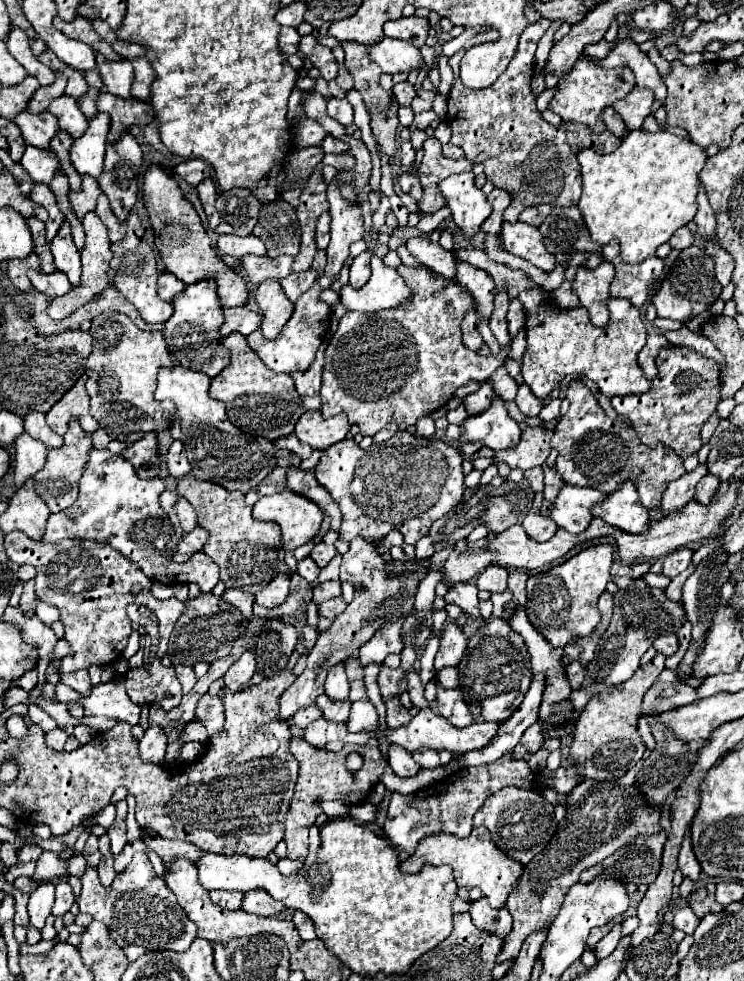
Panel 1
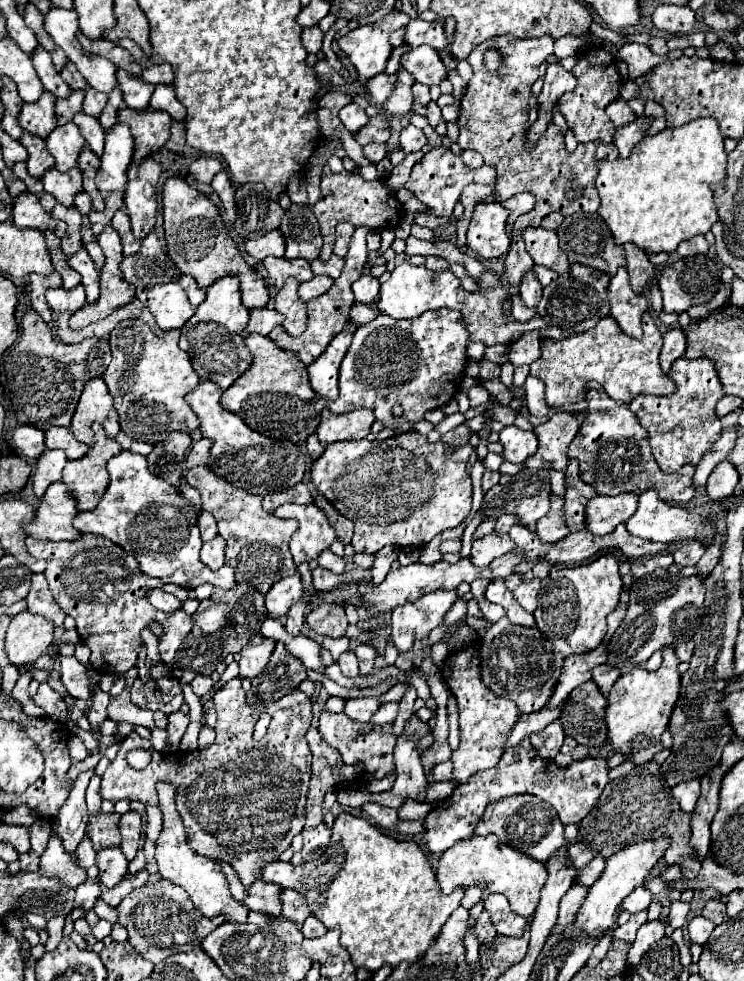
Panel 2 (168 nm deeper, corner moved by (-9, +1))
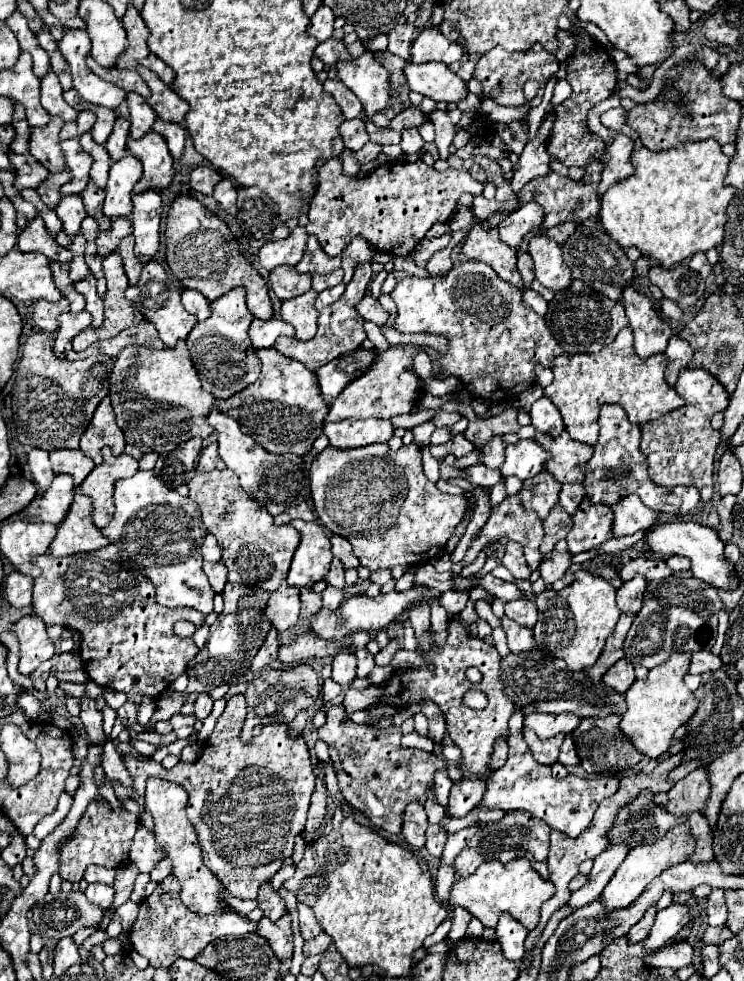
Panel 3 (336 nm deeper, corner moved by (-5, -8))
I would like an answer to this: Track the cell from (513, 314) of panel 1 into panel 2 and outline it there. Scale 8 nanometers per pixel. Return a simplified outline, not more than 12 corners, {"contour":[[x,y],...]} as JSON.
{"contour":[[533,270],[521,278],[521,294],[527,306],[539,304],[541,284]]}

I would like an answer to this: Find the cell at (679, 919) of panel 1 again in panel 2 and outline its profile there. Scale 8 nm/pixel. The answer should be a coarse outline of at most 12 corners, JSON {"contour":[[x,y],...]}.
{"contour":[[703,916],[689,922],[693,944],[705,946],[715,924]]}

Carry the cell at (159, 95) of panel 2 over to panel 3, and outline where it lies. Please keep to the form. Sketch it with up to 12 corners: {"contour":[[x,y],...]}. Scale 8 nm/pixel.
{"contour":[[155,119],[153,127],[167,139],[175,159],[185,145],[185,129],[181,123]]}

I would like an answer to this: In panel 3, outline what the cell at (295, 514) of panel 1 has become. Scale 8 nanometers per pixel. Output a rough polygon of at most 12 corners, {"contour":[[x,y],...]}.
{"contour":[[293,519],[301,533],[287,583],[311,587],[333,559],[317,521]]}

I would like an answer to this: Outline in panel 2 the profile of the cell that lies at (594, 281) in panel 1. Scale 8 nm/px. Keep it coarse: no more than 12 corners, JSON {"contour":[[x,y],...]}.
{"contour":[[625,268],[611,278],[613,318],[625,334],[643,336],[645,294],[631,290]]}

